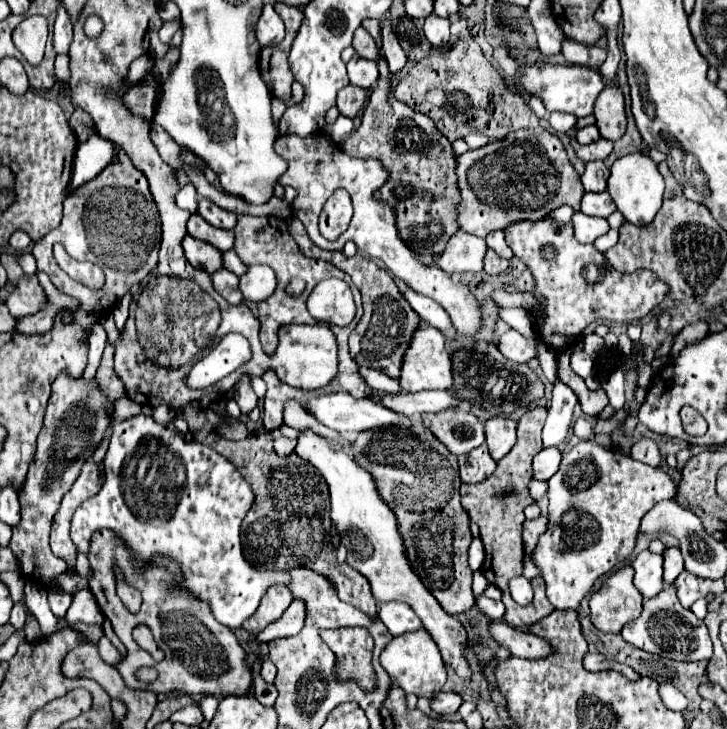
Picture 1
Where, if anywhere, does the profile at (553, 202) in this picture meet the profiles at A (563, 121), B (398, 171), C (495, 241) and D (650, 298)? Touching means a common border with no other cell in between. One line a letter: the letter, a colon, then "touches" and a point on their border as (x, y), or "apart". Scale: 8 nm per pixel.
A: touches (550, 129)
B: touches (458, 192)
C: touches (494, 230)
D: touches (526, 219)

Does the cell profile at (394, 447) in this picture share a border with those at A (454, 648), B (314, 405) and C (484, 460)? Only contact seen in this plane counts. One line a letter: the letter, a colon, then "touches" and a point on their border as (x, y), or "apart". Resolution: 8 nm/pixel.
A: touches (402, 539)
B: touches (332, 428)
C: touches (459, 470)

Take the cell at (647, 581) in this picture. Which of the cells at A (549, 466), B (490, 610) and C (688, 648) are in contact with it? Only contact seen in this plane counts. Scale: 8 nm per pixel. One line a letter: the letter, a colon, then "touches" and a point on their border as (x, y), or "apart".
A: apart
B: apart
C: touches (655, 594)

